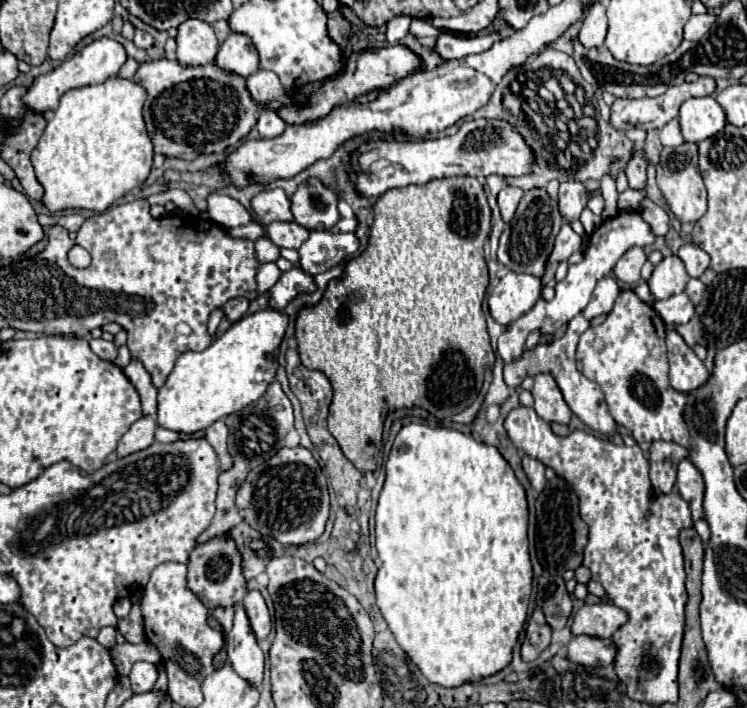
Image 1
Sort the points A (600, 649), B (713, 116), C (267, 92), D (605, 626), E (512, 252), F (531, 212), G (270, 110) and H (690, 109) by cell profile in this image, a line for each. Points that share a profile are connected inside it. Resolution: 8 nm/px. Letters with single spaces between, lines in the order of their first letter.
A
B H
C
D
E F
G

